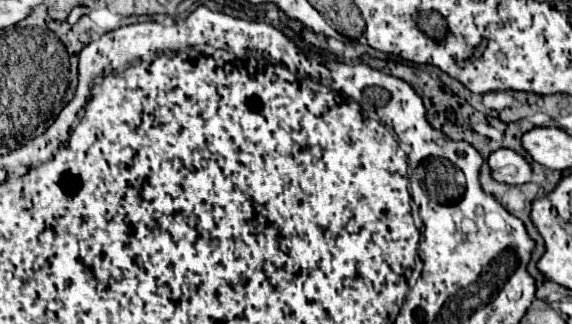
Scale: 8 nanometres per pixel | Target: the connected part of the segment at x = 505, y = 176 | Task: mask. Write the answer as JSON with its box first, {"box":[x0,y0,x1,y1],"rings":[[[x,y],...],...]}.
{"box":[487,148,531,184],"rings":[[[501,148],[493,152],[487,164],[491,166],[491,174],[497,182],[525,184],[531,180],[531,164],[521,154],[509,148]]]}

